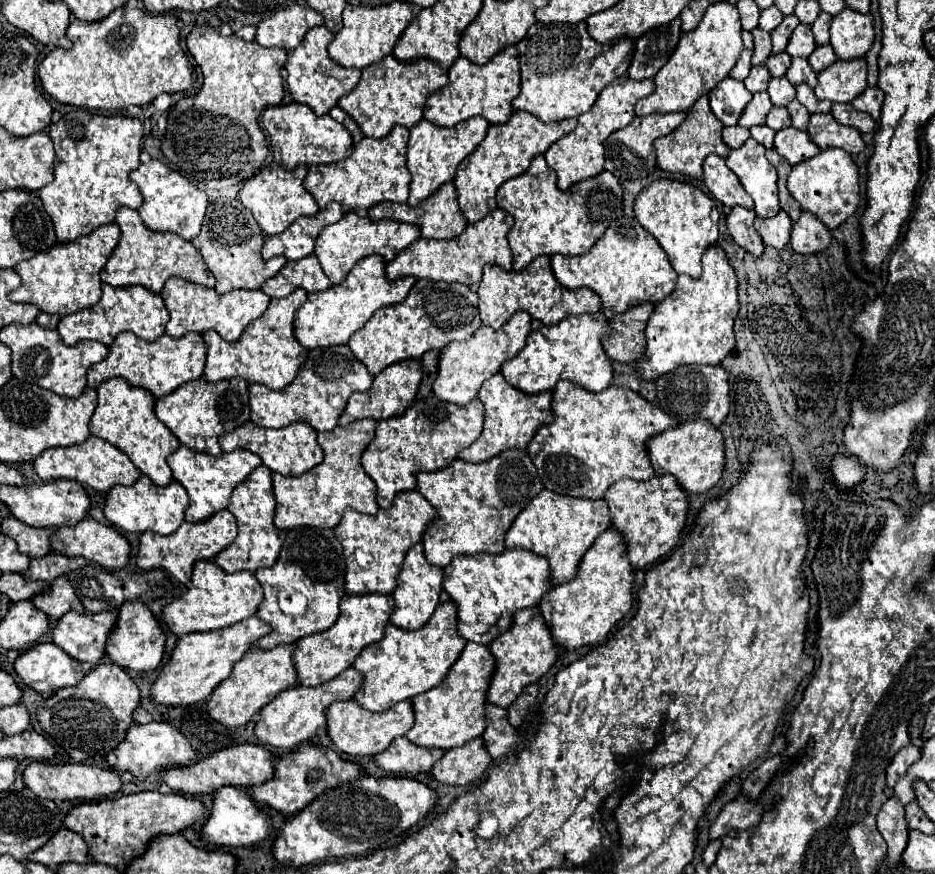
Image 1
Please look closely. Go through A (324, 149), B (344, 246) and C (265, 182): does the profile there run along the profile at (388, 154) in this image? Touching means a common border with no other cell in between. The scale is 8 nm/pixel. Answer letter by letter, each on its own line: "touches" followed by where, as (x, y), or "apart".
A: touches (335, 161)
B: touches (355, 211)
C: touches (308, 191)

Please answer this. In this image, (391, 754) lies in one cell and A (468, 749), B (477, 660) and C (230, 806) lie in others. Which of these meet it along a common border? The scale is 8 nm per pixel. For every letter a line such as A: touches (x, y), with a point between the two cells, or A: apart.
A: touches (436, 761)
B: touches (422, 746)
C: apart

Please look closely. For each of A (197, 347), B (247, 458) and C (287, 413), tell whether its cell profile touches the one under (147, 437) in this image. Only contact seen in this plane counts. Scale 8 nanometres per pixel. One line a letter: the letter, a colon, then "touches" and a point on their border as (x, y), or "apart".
A: touches (129, 384)
B: touches (167, 461)
C: apart

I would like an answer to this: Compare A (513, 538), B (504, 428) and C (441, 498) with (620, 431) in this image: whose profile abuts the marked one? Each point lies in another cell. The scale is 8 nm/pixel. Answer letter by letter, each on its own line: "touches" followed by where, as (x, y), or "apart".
A: touches (572, 496)
B: touches (543, 423)
C: touches (535, 468)

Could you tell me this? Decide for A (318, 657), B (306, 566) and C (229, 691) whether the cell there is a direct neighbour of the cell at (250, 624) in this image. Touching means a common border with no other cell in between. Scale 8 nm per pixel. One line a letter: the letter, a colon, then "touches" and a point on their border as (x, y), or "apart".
A: apart
B: touches (267, 626)
C: touches (230, 673)

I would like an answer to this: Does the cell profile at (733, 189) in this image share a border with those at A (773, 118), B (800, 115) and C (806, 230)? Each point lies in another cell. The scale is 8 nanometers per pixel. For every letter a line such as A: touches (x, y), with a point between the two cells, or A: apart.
A: apart
B: apart
C: apart

